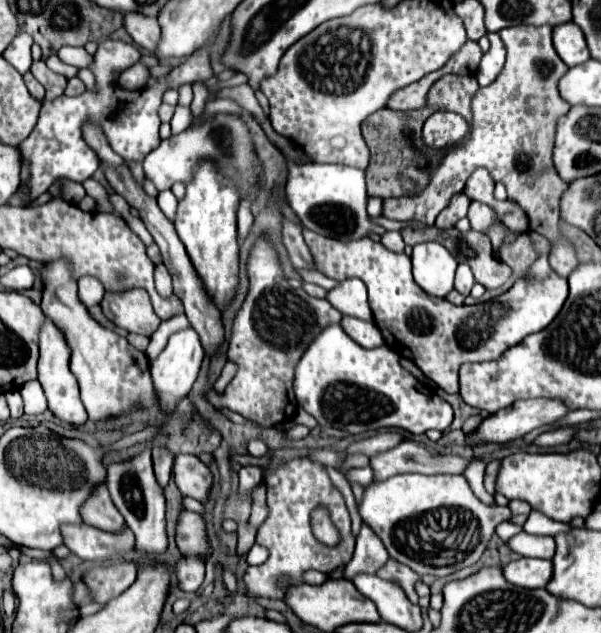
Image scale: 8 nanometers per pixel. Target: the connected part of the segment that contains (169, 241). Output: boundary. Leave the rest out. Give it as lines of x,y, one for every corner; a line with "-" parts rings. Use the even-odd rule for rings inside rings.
126,164
116,166
116,168
106,168
106,170
104,170
104,176
106,176
106,180
110,182
110,186
114,188
114,192
120,194
120,196
124,196
124,200
126,200
130,206
134,206
134,208
138,210
138,214
140,214
142,222
146,224
148,232
154,236
154,242
158,244
158,248
160,248
160,252
162,252
164,266
168,268
168,272
170,272
170,276
172,276
174,294
180,298
180,302
182,302
182,306
184,306
184,314
186,314
186,318
190,320
190,324
194,326
194,330
198,332
206,354
214,356
214,354
218,352
220,344
224,342
222,318
220,318
218,308
214,308
210,296
208,296
206,290
202,288
202,280
200,280
198,274
194,272
194,266
192,266
192,262
190,262
190,258
188,258
188,254
186,254
184,244
180,242
180,238
178,238
178,234
176,234
174,224
162,214
162,210
160,210
158,204
156,204
156,198
150,198
150,196
144,192
144,188
134,180
134,176
132,176
132,172
128,170

